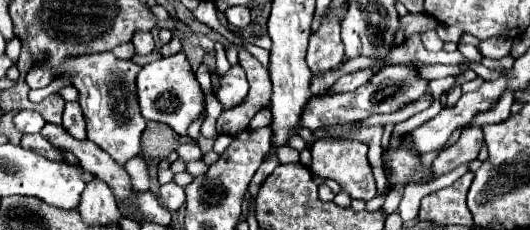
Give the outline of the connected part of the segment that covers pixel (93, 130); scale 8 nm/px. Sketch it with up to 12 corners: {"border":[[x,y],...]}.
{"border":[[113,52],[33,64],[29,88],[67,76],[87,138],[121,166],[139,154],[141,66]]}

